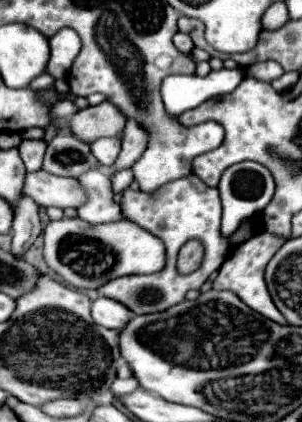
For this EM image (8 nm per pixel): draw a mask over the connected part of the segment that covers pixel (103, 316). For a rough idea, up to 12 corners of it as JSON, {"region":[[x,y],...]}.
{"region":[[99,296],[91,314],[103,328],[123,330],[133,316],[113,298]]}

